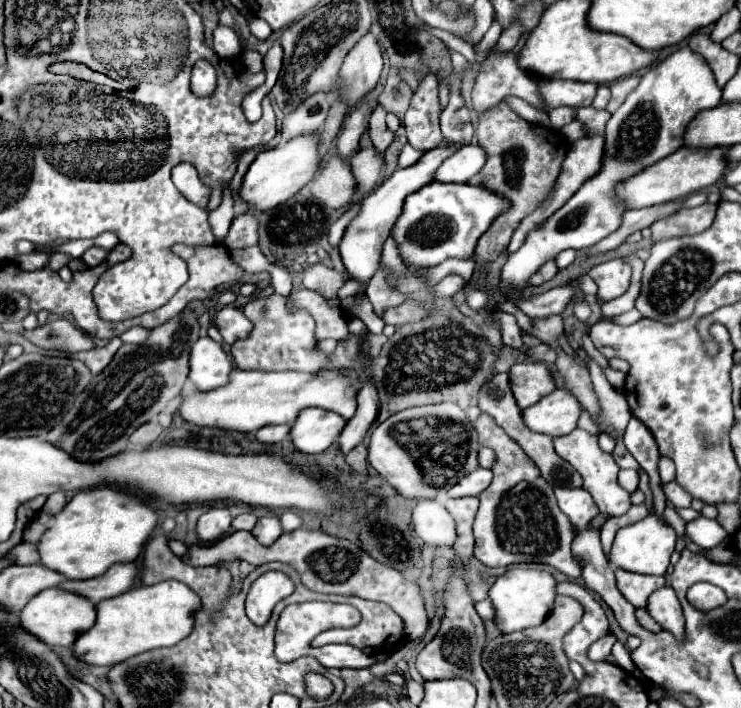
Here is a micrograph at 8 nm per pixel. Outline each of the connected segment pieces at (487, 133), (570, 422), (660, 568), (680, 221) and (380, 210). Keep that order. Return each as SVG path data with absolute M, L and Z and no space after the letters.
M499 102L495 108L487 110L479 118L477 138L479 138L479 146L487 152L487 162L481 168L481 172L469 180L469 184L487 188L509 202L509 210L497 216L493 220L493 226L489 226L489 230L477 242L475 260L477 264L485 264L485 262L493 262L507 248L509 238L517 228L517 224L529 212L533 212L533 208L537 208L537 204L541 204L541 200L553 188L561 164L567 156L569 142L557 130L549 130L519 118L505 102Z
M555 390L537 404L523 410L523 422L529 430L549 436L563 436L577 428L581 406L567 390Z
M655 512L635 524L629 524L625 528L617 530L615 542L609 552L609 564L617 570L627 570L635 574L657 574L663 576L669 566L669 558L675 550L675 530L671 526L665 526L659 522Z
M703 204L697 208L683 208L677 214L659 220L657 224L651 226L653 232L653 240L665 240L665 238L675 238L675 236L685 236L685 234L697 234L703 232L705 228L709 228L709 224L713 224L715 218L715 204Z
M447 144L445 148L435 148L435 150L429 150L425 152L417 164L409 166L409 168L401 168L401 170L395 170L379 188L373 190L373 194L369 194L367 198L363 198L361 202L361 210L359 214L349 222L349 226L345 228L345 234L343 234L343 240L339 244L339 254L341 254L341 260L345 264L345 270L349 274L349 280L355 280L361 284L359 292L355 294L355 298L363 298L365 296L365 288L369 284L369 280L373 278L373 274L377 272L379 268L379 260L381 260L381 248L383 248L383 242L387 240L387 234L389 234L389 228L393 226L393 220L397 218L397 212L401 212L401 204L405 200L407 194L411 192L417 192L421 186L433 182L433 174L435 170L441 166L441 162L451 156L455 150L459 150L461 144Z

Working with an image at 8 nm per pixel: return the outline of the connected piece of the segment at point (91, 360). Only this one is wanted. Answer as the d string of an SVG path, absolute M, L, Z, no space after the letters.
M113 338L113 340L109 340L109 344L105 344L101 348L93 348L89 352L79 352L79 354L73 354L71 358L81 360L83 364L87 364L89 370L91 370L91 374L97 376L111 362L111 356L121 348L121 344L123 342L119 338Z

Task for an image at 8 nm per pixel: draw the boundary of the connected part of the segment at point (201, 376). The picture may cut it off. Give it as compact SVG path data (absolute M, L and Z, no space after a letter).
M209 336L199 338L193 344L189 358L189 380L199 390L213 390L227 384L227 376L233 362L225 354L223 346L213 342Z

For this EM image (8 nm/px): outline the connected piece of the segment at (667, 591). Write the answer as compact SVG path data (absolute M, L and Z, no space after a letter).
M665 586L657 592L653 592L653 596L649 596L647 612L653 616L655 622L659 622L659 626L663 630L671 632L677 638L677 642L685 640L683 610L681 610L681 604L671 586Z

